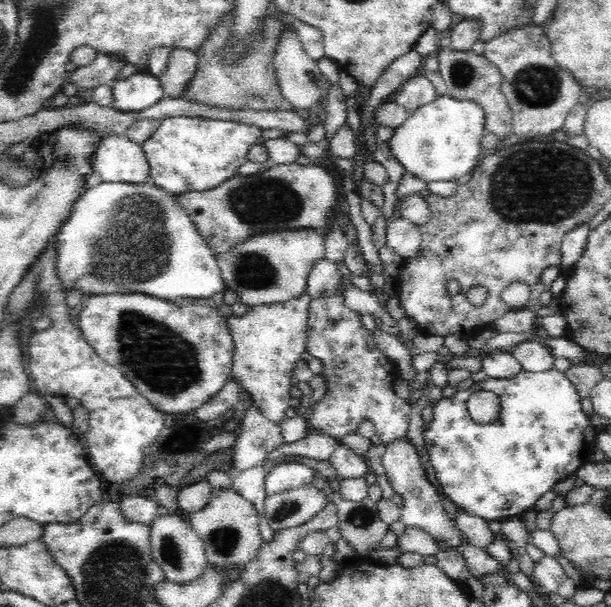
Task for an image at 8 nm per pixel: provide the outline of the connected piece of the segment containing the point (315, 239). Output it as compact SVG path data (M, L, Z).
M310 228L272 231L251 236L230 252L216 257L222 280L227 289L240 295L242 304L284 303L307 292L313 266L325 259L325 237L321 231Z

